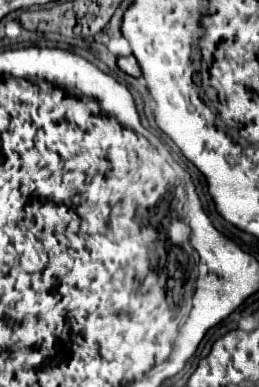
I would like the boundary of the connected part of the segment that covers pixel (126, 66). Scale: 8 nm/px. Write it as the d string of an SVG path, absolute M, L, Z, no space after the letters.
M129 55L129 57L119 57L119 59L117 59L117 65L119 65L119 69L123 69L127 75L131 75L131 77L141 77L141 67L139 67L139 63L137 63L137 59L135 59L133 55Z

